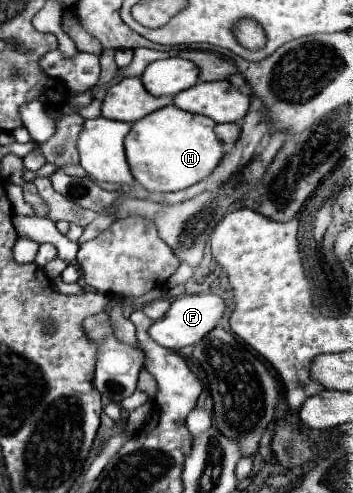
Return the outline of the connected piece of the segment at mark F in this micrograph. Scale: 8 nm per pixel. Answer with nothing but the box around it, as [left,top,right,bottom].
[148,294,226,350]

